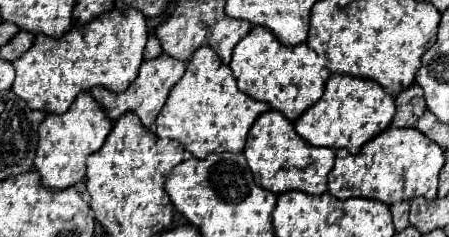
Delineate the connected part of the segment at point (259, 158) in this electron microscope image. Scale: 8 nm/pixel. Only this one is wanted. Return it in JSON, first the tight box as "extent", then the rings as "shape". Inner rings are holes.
{"extent":[245,111,335,195],"shape":[[[267,111],[253,123],[245,145],[245,157],[255,183],[275,195],[293,189],[307,195],[323,195],[327,191],[327,175],[335,163],[333,149],[311,147],[303,137],[297,135],[293,123],[279,111]]]}

